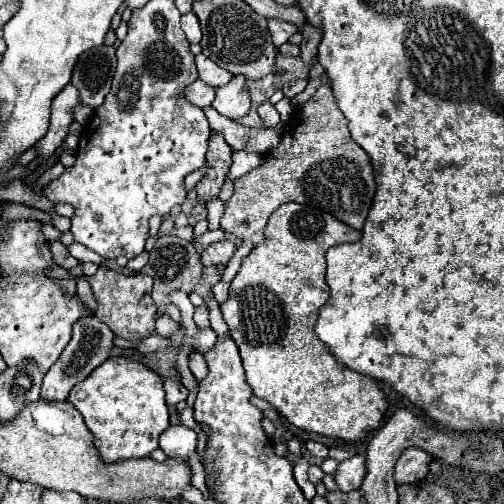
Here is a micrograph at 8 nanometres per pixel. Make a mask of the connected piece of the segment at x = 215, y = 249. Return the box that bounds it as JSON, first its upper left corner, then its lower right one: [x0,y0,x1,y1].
[202,242,236,266]

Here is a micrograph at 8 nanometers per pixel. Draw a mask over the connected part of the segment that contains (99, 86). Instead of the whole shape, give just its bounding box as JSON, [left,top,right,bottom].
[72,46,116,106]

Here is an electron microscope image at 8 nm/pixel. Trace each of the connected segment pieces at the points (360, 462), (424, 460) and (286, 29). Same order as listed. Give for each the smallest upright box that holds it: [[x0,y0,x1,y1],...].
[[334,454,366,492],[394,448,432,484],[268,18,296,46]]

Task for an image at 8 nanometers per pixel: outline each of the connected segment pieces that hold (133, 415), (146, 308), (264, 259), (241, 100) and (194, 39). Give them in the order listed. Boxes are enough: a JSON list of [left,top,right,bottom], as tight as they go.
[[68,356,170,462],[86,266,156,342],[220,204,388,440],[212,76,250,120],[182,12,202,44]]

